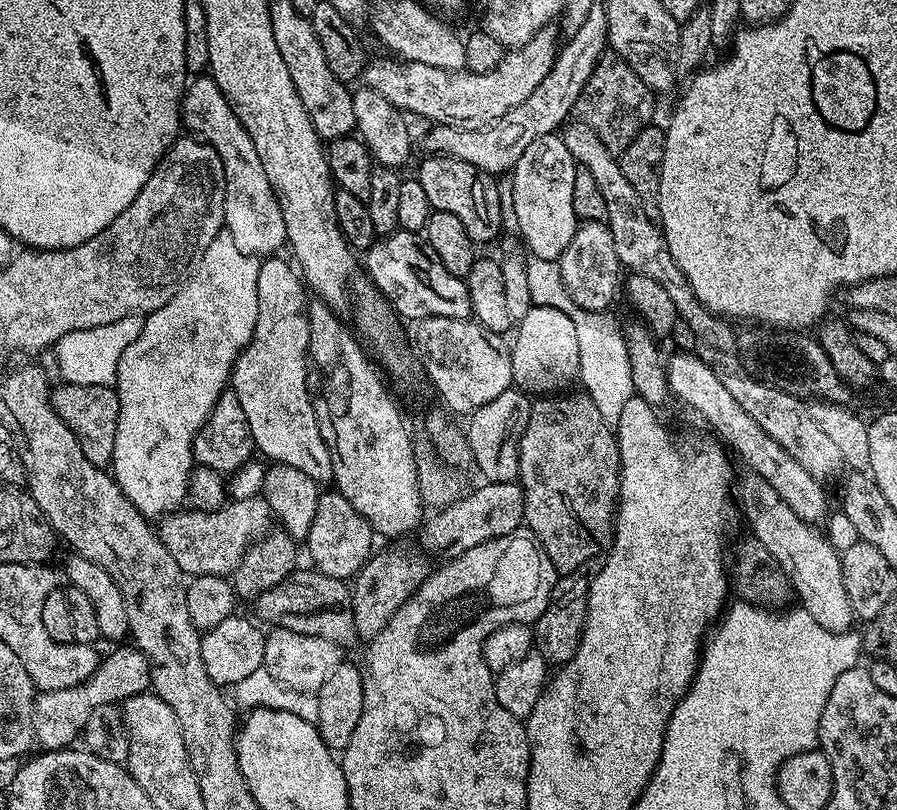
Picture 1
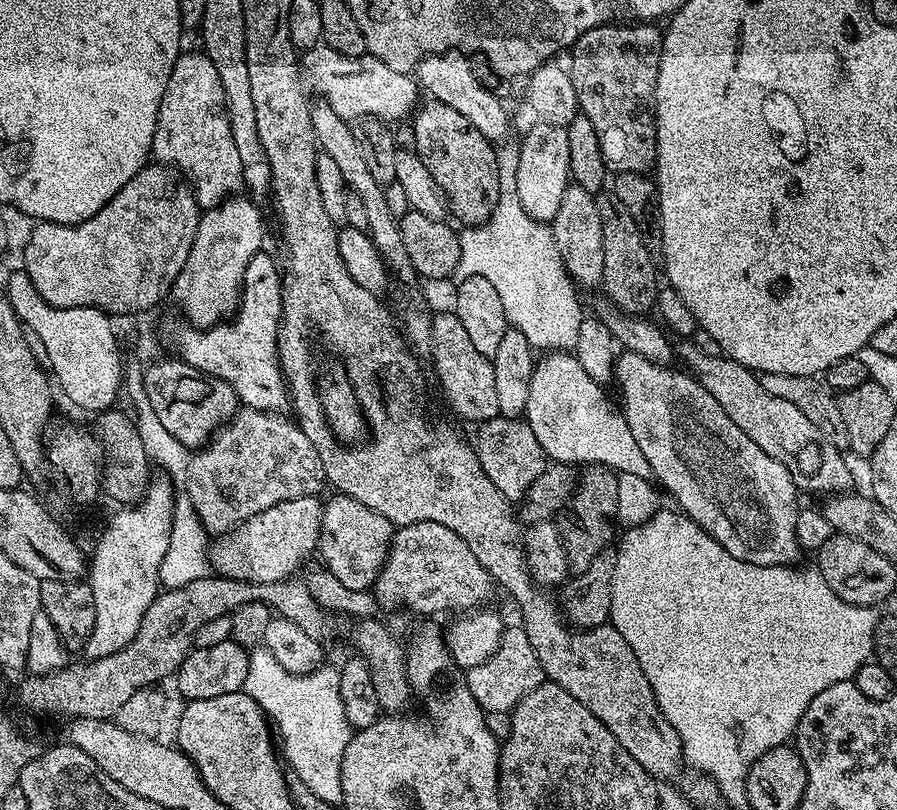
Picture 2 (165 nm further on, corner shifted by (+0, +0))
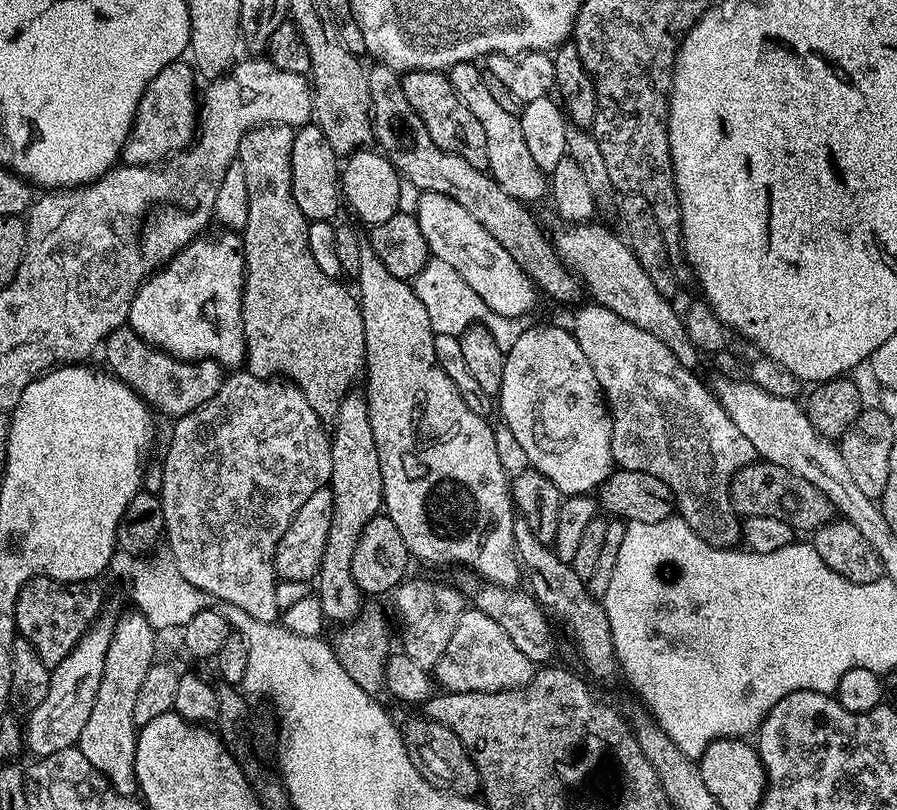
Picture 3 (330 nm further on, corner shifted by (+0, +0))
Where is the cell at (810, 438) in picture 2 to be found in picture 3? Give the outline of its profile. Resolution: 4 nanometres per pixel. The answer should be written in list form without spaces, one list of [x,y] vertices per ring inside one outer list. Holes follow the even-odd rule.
[[[597,222],[586,224],[568,224],[557,236],[554,236],[556,254],[560,261],[576,275],[583,291],[588,292],[595,303],[606,310],[618,314],[618,318],[626,318],[626,322],[634,322],[642,330],[654,334],[658,342],[666,342],[666,346],[682,362],[682,366],[695,369],[698,353],[688,340],[688,331],[681,313],[672,309],[673,301],[667,296],[658,294],[654,282],[650,282],[650,274],[642,270],[638,258],[619,235],[616,236],[608,228]]]

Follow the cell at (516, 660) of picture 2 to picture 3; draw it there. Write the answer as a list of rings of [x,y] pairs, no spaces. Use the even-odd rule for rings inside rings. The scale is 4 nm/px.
[[[466,610],[454,626],[454,634],[450,634],[450,642],[446,642],[446,650],[442,650],[442,658],[438,658],[434,680],[445,692],[501,692],[529,684],[533,671],[530,658],[510,642],[510,634],[506,634],[494,618]]]

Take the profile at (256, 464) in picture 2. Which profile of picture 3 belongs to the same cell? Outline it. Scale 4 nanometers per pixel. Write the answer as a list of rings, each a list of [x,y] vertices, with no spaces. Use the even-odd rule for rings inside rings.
[[[236,370],[223,386],[198,410],[179,417],[172,428],[172,441],[164,452],[162,488],[159,498],[164,515],[167,551],[176,569],[215,601],[241,605],[258,622],[277,623],[282,604],[276,601],[276,551],[282,542],[280,532],[248,532],[232,528],[232,516],[291,516],[302,510],[314,490],[325,487],[332,478],[332,442],[324,433],[325,421],[314,414],[296,385],[280,378],[263,380],[247,370]]]

